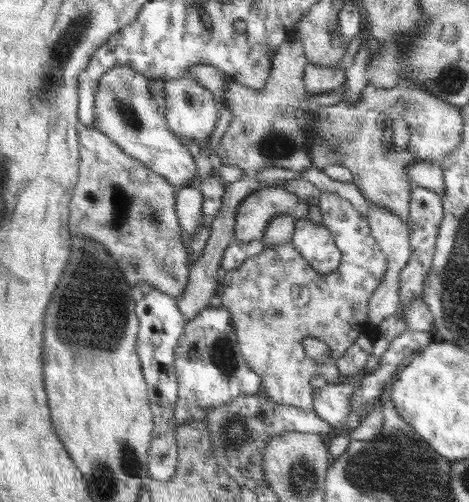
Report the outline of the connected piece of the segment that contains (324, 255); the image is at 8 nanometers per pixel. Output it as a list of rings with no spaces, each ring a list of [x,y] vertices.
[[[308,216],[300,217],[295,222],[291,242],[319,275],[333,277],[341,252],[323,223],[316,224]]]

